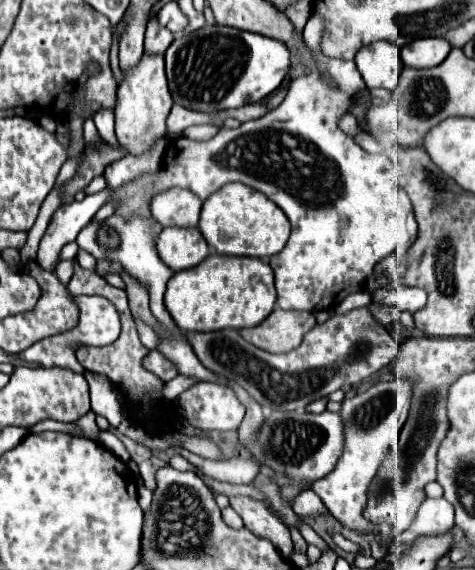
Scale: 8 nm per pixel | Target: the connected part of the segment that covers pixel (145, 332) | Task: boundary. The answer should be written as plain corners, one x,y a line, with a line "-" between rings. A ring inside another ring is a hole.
134,317
134,321
136,321
138,335
140,335
140,341
144,343
144,347
148,347
148,349
156,349
156,347
154,347
154,345
156,345
156,333
154,333
154,329
148,327
140,317

